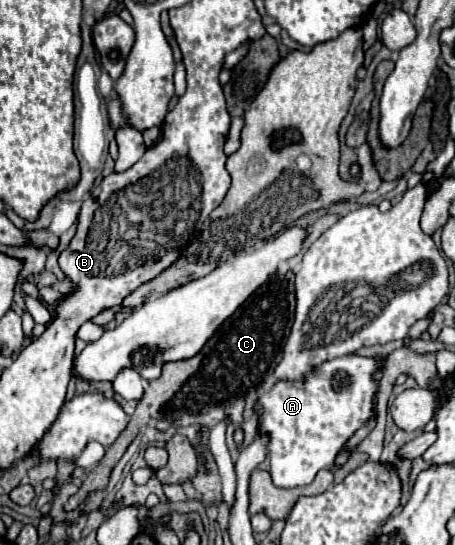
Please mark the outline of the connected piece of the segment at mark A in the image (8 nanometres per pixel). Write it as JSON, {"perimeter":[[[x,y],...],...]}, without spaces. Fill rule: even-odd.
{"perimeter":[[[346,355],[322,363],[314,371],[310,371],[304,381],[278,381],[272,385],[270,391],[260,395],[256,413],[260,419],[260,429],[264,429],[270,435],[270,475],[276,487],[290,489],[308,485],[320,469],[332,467],[334,457],[338,455],[346,439],[350,439],[352,433],[372,417],[372,397],[376,391],[372,383],[372,373],[376,371],[376,367],[378,361],[372,357]]]}

